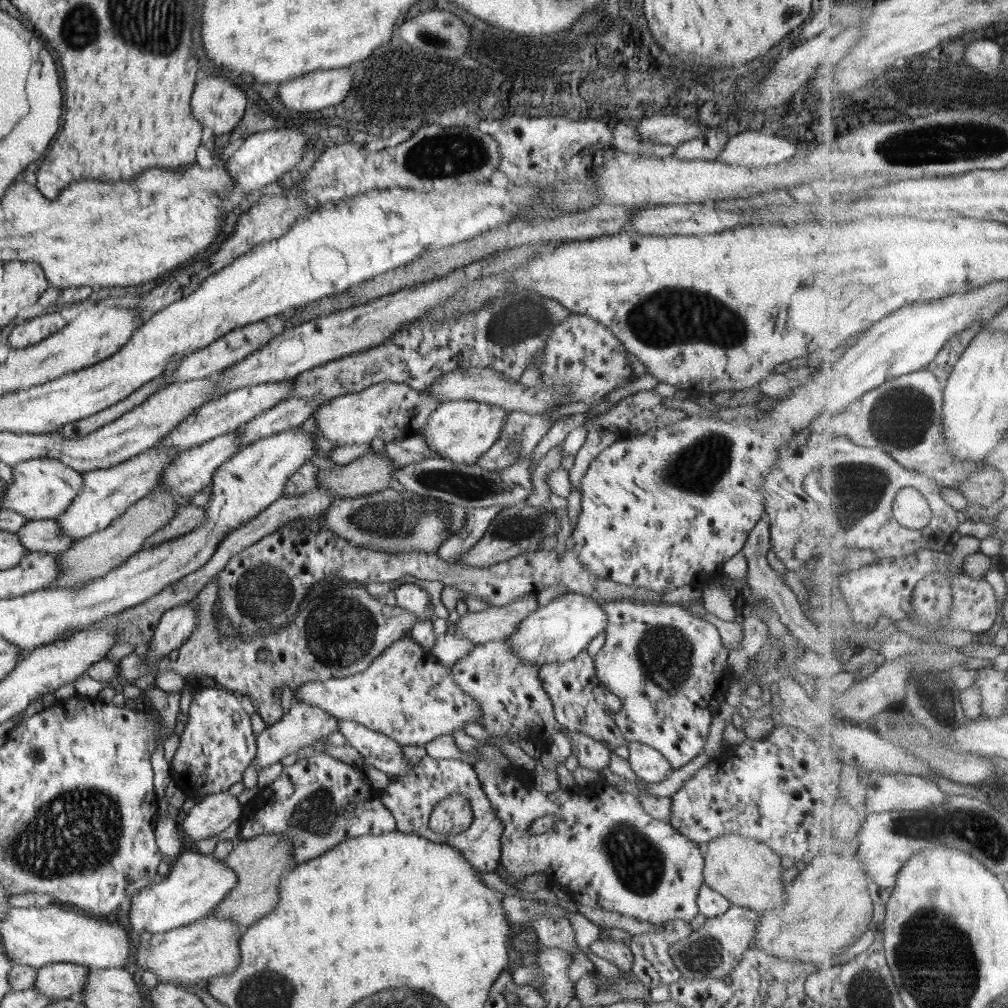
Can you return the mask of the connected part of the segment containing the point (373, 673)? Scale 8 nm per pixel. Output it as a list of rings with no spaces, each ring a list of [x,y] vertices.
[[[409,636],[392,643],[364,672],[344,678],[305,682],[294,693],[298,703],[319,706],[336,718],[352,720],[406,746],[425,746],[439,736],[452,736],[454,730],[463,730],[468,722],[481,722],[483,714],[477,700],[464,692],[453,679],[451,667],[436,663],[434,656]]]

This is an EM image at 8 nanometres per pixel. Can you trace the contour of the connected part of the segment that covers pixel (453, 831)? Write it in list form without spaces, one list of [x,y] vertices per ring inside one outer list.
[[[466,793],[450,794],[434,807],[430,814],[429,826],[432,832],[456,836],[466,832],[474,820],[470,809],[470,798]]]

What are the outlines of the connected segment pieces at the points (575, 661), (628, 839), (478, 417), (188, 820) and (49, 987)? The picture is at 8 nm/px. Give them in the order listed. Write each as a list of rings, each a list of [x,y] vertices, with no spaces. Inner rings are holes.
[[[586,652],[564,662],[551,662],[539,667],[539,679],[553,704],[555,719],[567,730],[581,732],[604,743],[610,751],[617,746],[628,746],[614,722],[614,713],[623,706],[620,698],[610,692],[596,676],[595,662]]]
[[[480,759],[474,765],[474,769],[478,774],[481,781],[481,787],[488,793],[488,801],[492,805],[492,809],[496,811],[496,817],[502,821],[504,825],[504,834],[500,838],[501,844],[501,860],[502,866],[506,868],[506,872],[517,880],[522,882],[530,874],[544,874],[553,878],[554,883],[561,884],[567,887],[567,892],[584,896],[583,904],[586,906],[598,907],[603,910],[610,910],[612,912],[620,912],[623,915],[630,915],[642,922],[650,922],[654,925],[663,925],[672,920],[680,919],[690,923],[691,920],[699,913],[697,905],[697,894],[700,885],[703,883],[703,873],[705,859],[701,850],[701,846],[693,843],[686,836],[679,834],[670,824],[666,821],[660,821],[652,818],[644,812],[644,808],[640,806],[638,797],[632,796],[631,793],[618,792],[613,785],[606,784],[606,788],[602,788],[602,792],[596,792],[595,788],[588,786],[583,789],[578,789],[574,796],[568,796],[568,793],[559,790],[556,793],[540,792],[532,785],[532,770],[528,771],[526,768],[519,768],[518,766],[507,765],[500,766],[500,764],[484,761]],[[556,816],[555,826],[550,827],[547,832],[542,834],[528,834],[528,827],[536,821],[539,817]]]
[[[444,401],[429,416],[420,435],[426,439],[426,446],[430,446],[438,454],[438,459],[474,466],[480,457],[493,449],[500,438],[508,413],[508,409],[493,404],[476,401]]]
[[[228,791],[209,794],[186,814],[179,828],[197,842],[224,832],[244,813],[245,807]]]
[[[69,962],[45,964],[37,970],[34,988],[47,997],[68,999],[83,990],[89,969],[84,965]]]

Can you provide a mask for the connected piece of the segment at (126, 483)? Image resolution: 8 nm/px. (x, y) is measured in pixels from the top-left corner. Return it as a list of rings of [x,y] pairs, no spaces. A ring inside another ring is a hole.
[[[148,450],[110,468],[81,473],[83,487],[75,500],[56,520],[61,526],[61,533],[73,539],[90,536],[106,528],[137,500],[148,496],[155,487],[159,486],[163,478],[163,470],[168,463],[176,459],[177,454],[170,454],[168,450]]]

